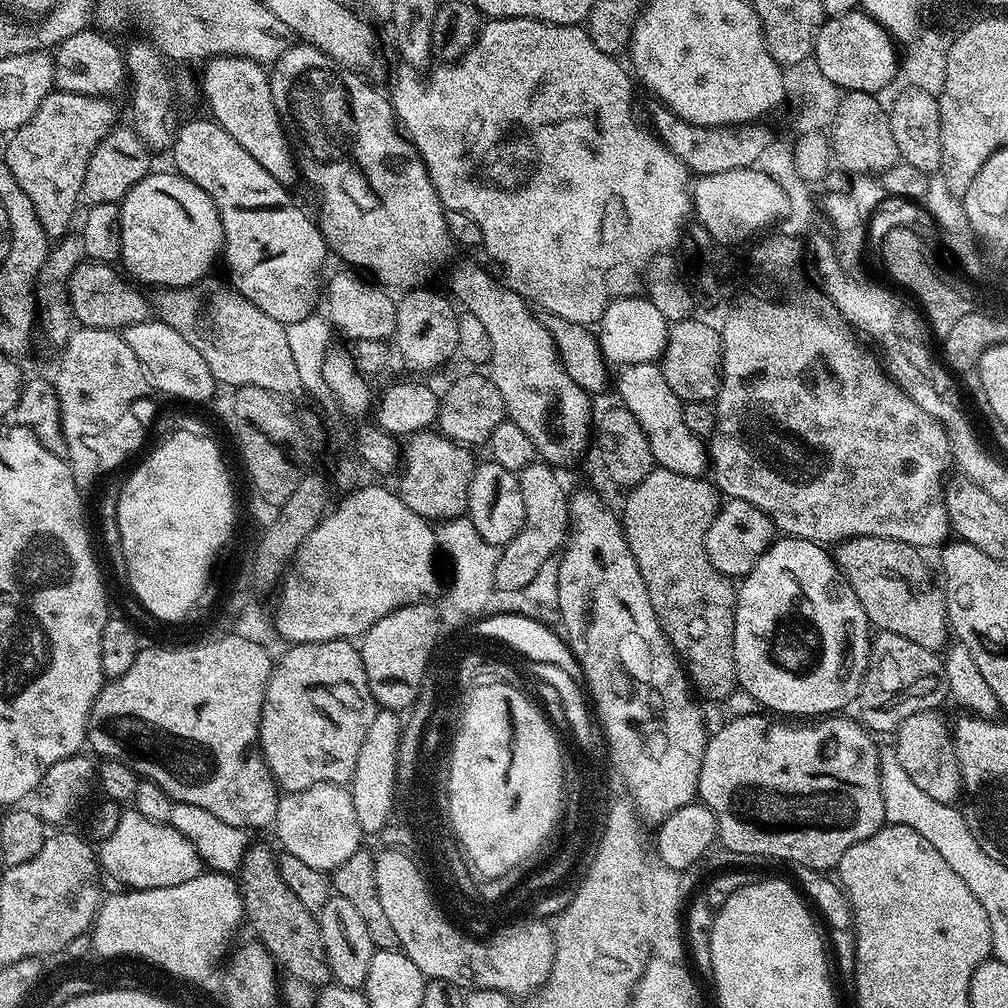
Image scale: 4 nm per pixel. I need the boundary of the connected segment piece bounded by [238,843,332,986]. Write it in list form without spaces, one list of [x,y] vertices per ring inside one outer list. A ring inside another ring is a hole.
[[[264,844],[249,846],[240,863],[238,883],[247,927],[256,931],[255,939],[263,944],[277,965],[285,973],[302,978],[313,986],[329,983],[332,971],[322,942],[320,921],[313,912],[306,910],[306,906],[302,906],[302,902],[298,902],[298,894],[286,886],[277,853],[272,853]]]

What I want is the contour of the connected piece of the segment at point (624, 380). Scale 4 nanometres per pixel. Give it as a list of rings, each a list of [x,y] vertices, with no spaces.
[[[638,362],[621,367],[619,372],[620,381],[616,384],[619,403],[630,410],[634,418],[638,418],[638,426],[642,426],[646,442],[650,442],[653,461],[659,467],[674,470],[674,474],[703,477],[710,464],[709,449],[701,437],[686,427],[682,418],[685,403],[678,398],[678,394],[674,394],[674,390],[670,390],[670,386],[666,386],[659,363]]]

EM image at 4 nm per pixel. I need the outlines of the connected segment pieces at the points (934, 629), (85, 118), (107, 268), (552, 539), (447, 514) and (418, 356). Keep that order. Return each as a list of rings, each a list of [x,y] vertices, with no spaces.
[[[873,536],[842,540],[834,548],[836,565],[847,578],[858,602],[862,602],[871,627],[880,632],[902,634],[902,638],[910,638],[910,642],[918,642],[918,646],[939,653],[950,640],[948,605],[939,591],[920,588],[928,580],[928,568],[920,556],[923,556],[921,549],[913,544]]]
[[[54,90],[45,98],[42,106],[38,106],[34,118],[30,118],[30,122],[7,137],[8,145],[2,152],[2,158],[10,174],[14,174],[18,186],[22,186],[26,198],[30,198],[34,214],[38,214],[38,222],[42,222],[44,233],[50,238],[69,235],[68,223],[76,216],[76,203],[79,205],[82,200],[90,154],[94,154],[98,142],[102,142],[102,138],[106,138],[106,134],[118,124],[116,108],[112,103],[107,96],[83,96],[77,92]]]
[[[86,260],[77,266],[68,280],[68,297],[73,317],[81,325],[87,328],[122,330],[151,319],[151,301],[148,298],[146,300],[140,292],[142,290],[115,268],[112,264]]]
[[[537,462],[523,468],[516,477],[522,490],[524,525],[509,544],[500,548],[498,566],[494,570],[497,589],[504,592],[523,593],[534,582],[538,570],[546,561],[553,559],[565,547],[570,535],[570,513],[568,511],[569,493],[564,493],[564,484],[555,467]]]
[[[438,430],[413,432],[402,444],[402,463],[399,465],[398,494],[414,514],[429,522],[462,516],[468,510],[468,491],[474,459],[467,447],[455,444]]]
[[[416,286],[405,291],[396,305],[397,324],[394,335],[400,356],[416,372],[440,368],[448,359],[457,355],[458,312],[453,301],[440,292],[431,292],[428,286]]]

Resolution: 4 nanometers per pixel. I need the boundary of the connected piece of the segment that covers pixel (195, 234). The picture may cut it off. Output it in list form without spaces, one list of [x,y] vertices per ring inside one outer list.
[[[156,170],[135,184],[119,205],[122,222],[120,260],[128,267],[126,272],[129,277],[135,278],[141,285],[158,284],[156,286],[176,288],[198,283],[213,271],[212,263],[218,260],[224,246],[224,231],[214,202],[201,188],[194,186],[194,182],[172,170]]]

